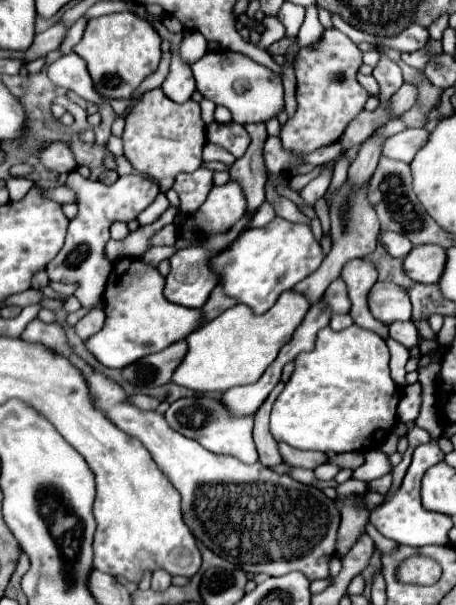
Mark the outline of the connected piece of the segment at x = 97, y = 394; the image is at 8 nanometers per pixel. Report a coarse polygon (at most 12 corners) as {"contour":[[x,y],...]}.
{"contour":[[33,319],[95,409],[141,439],[205,547],[251,575],[329,577],[321,489],[211,453]]}

